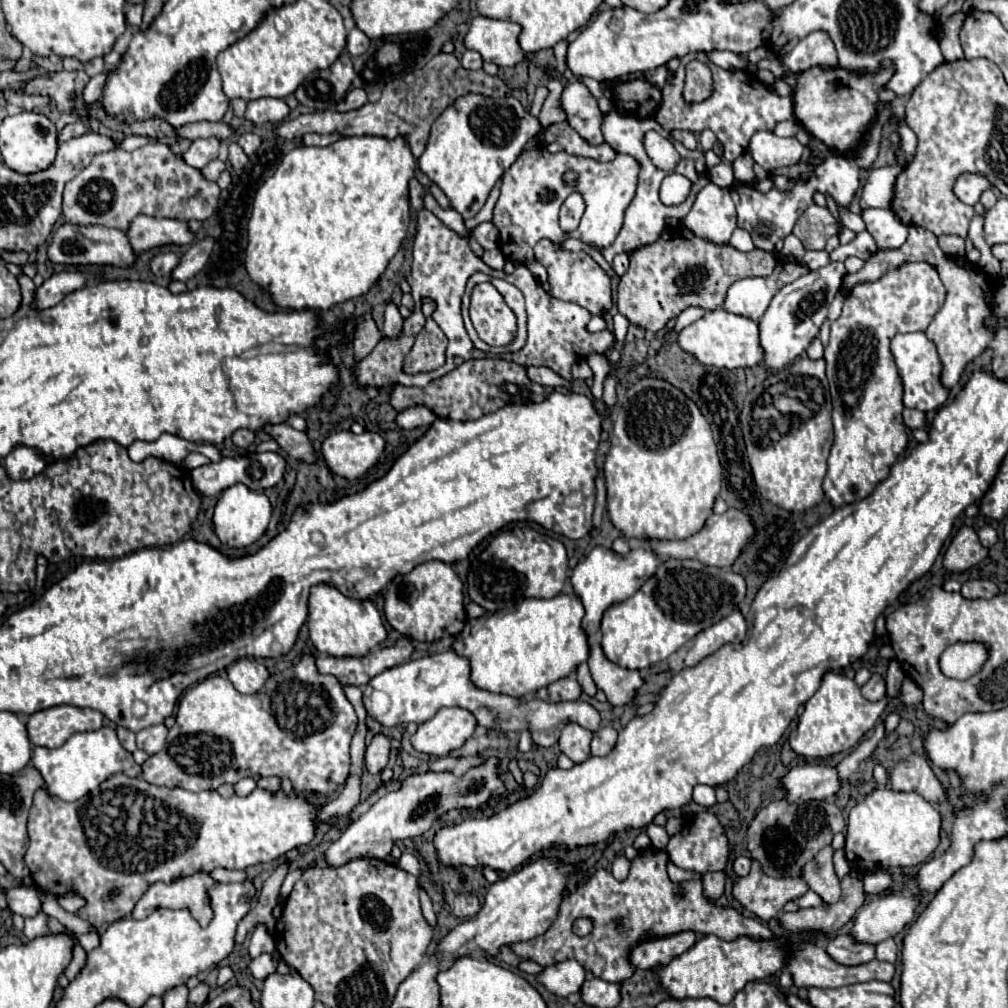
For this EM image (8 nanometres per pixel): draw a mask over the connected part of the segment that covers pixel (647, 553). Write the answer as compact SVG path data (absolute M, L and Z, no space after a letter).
M597 546L589 552L589 556L585 556L585 560L581 560L573 572L571 572L571 586L573 586L573 594L579 596L579 600L583 602L585 608L585 616L581 620L581 628L587 636L593 636L599 630L599 622L603 616L603 610L615 602L623 602L627 600L631 594L635 594L635 590L639 590L639 586L651 578L651 574L655 574L655 566L659 566L659 558L655 558L655 554L651 554L651 550L647 550L647 546L641 548L633 548L629 554L621 556L611 548L603 548Z

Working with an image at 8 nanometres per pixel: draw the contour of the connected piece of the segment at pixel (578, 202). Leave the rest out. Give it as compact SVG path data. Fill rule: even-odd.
M574 191L561 206L559 210L559 226L563 232L573 232L575 226L579 226L579 218L583 216L583 198L579 198L579 193Z

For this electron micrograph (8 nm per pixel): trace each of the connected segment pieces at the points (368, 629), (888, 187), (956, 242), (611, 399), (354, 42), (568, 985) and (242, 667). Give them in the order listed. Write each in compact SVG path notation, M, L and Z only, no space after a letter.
M329 586L311 588L307 628L313 646L329 656L363 656L387 638L381 614L371 600L353 600Z
M885 166L879 170L871 170L863 186L861 208L889 208L895 178L899 176L899 172L901 172L899 166Z
M939 236L937 242L939 242L939 248L951 258L965 254L965 242L959 236Z
M607 376L603 382L603 402L605 402L607 410L609 410L609 406L615 404L615 380L613 380L613 376Z
M353 28L347 34L347 52L353 54L353 56L361 56L369 48L369 42L371 40L359 28Z
M563 960L559 964L543 968L535 978L549 992L563 998L581 990L581 984L585 982L585 970L575 960Z
M241 658L227 668L227 676L235 686L235 690L239 690L241 694L255 694L267 682L269 672L265 664L261 664L259 660Z

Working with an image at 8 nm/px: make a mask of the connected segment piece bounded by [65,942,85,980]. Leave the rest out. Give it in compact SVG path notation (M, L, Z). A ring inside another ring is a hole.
M75 942L71 962L69 962L69 966L65 968L65 976L67 976L69 980L71 980L71 978L75 978L75 974L79 974L79 970L83 968L83 962L85 962L85 950L81 948L81 944L77 944L77 942Z

